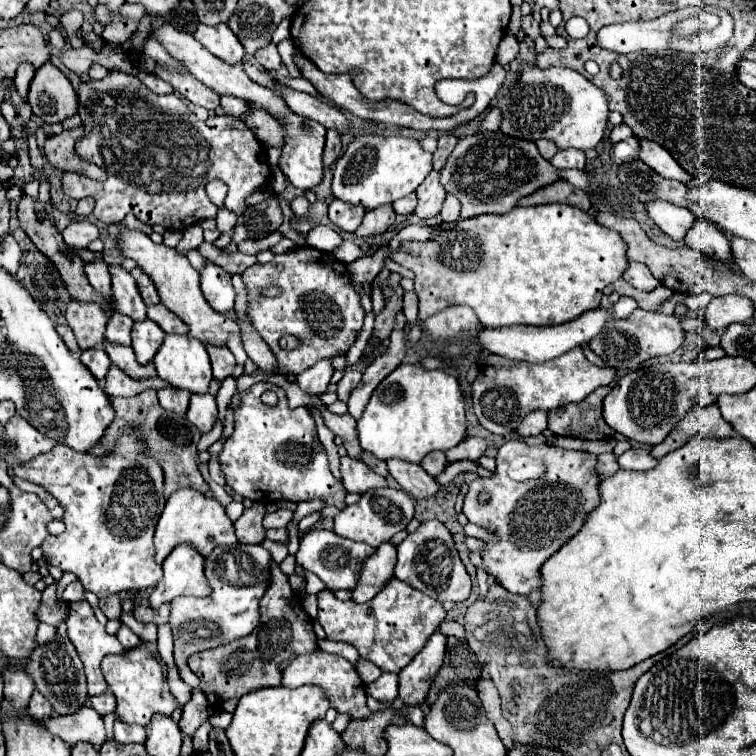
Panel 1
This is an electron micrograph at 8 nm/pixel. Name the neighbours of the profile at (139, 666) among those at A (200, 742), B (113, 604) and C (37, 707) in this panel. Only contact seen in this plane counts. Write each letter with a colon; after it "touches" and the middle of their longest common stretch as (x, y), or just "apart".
A: apart
B: apart
C: apart

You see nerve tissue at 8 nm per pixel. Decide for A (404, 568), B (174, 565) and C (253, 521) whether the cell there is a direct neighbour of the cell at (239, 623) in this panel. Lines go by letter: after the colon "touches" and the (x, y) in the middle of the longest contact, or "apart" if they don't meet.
A: apart
B: touches (208, 583)
C: touches (249, 544)

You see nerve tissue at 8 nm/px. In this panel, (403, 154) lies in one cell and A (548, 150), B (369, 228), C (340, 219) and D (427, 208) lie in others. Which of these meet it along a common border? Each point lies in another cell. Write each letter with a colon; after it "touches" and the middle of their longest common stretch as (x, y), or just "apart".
A: apart
B: touches (379, 205)
C: touches (352, 203)
D: touches (423, 179)

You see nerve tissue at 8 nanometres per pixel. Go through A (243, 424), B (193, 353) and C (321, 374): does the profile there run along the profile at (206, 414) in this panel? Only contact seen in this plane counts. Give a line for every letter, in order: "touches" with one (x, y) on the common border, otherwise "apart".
A: apart
B: touches (199, 393)
C: apart

